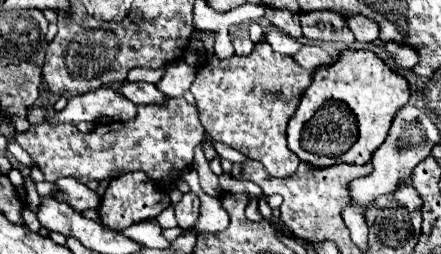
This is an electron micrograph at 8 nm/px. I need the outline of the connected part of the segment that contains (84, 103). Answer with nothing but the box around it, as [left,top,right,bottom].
[54,88,136,126]

